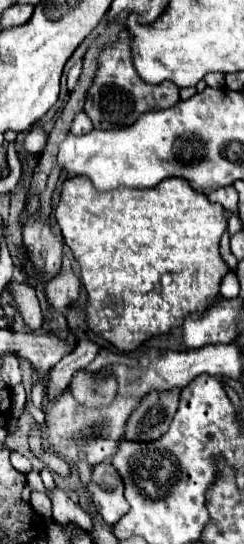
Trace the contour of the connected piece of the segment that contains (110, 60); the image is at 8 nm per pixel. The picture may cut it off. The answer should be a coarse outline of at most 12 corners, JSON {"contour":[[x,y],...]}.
{"contour":[[128,32],[100,54],[84,112],[94,128],[130,126],[178,102],[176,84],[134,72]]}

